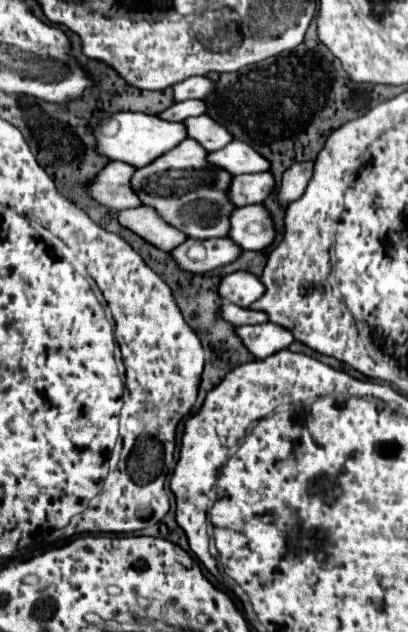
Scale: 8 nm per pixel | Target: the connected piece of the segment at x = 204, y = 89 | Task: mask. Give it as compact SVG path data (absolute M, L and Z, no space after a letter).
M194 76L174 86L174 100L182 102L188 98L204 98L212 92L212 82L208 76Z

